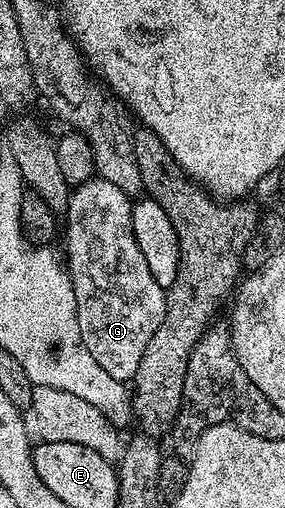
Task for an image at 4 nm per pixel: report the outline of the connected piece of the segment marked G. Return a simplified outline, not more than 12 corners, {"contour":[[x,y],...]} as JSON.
{"contour":[[95,175],[64,210],[82,341],[129,382],[166,318],[132,201]]}

